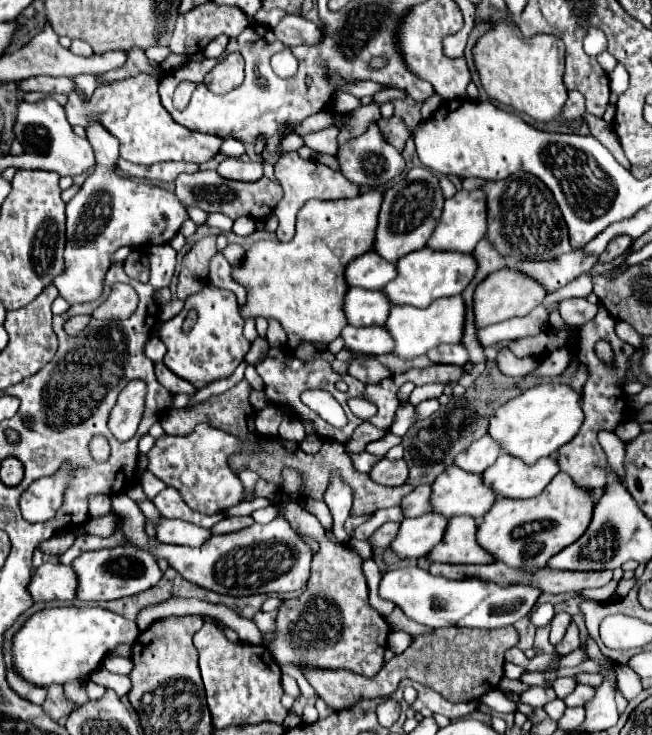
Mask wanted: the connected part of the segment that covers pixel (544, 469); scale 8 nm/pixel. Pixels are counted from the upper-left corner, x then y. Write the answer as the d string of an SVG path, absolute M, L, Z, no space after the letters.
M500 454L498 460L482 474L482 478L484 484L496 492L496 496L532 498L538 496L556 474L558 466L554 458L542 458L534 466L526 466L518 462L518 458Z

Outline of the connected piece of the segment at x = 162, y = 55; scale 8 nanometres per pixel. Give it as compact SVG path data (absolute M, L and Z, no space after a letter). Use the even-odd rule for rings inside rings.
M153 46L146 50L146 56L150 60L156 60L158 62L163 61L166 59L171 53L169 46Z

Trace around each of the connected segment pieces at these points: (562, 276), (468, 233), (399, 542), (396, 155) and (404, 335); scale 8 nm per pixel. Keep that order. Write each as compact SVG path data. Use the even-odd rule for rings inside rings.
M572 250L568 254L562 254L562 258L548 262L518 262L516 270L540 282L546 288L546 292L556 292L558 288L566 286L570 280L578 278L580 274L590 272L596 262L598 258L588 260L582 258L580 250Z
M458 190L450 200L444 202L442 216L438 220L438 226L434 228L428 248L432 250L452 250L452 252L462 252L470 254L474 252L474 246L484 238L486 234L486 198L480 190Z
M438 514L406 518L402 520L396 538L390 542L390 550L398 558L422 558L442 540L446 522L448 520L438 518Z
M372 122L368 126L366 134L350 140L344 148L340 148L336 156L340 160L342 174L346 174L346 178L350 178L350 182L360 184L360 186L370 186L370 188L384 186L404 170L402 154L398 150L394 150L394 146L390 146L388 142L382 140L382 134L380 134L376 122Z
M450 296L450 298L434 300L428 308L392 306L384 328L394 340L392 354L396 354L402 360L412 360L440 344L448 344L448 342L458 344L462 338L462 324L464 324L464 300L462 296Z

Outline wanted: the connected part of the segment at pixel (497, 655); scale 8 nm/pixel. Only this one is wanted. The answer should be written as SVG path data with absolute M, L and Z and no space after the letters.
M506 626L506 628L496 628L496 630L482 630L482 628L464 628L464 627L445 627L434 630L432 634L424 634L424 636L416 636L414 642L402 652L402 654L394 654L388 662L384 662L382 670L372 676L372 678L364 678L364 676L358 676L350 670L314 670L314 668L308 668L304 670L304 676L306 680L312 684L312 688L318 692L318 696L330 706L334 708L336 712L340 710L346 710L346 708L352 708L354 702L360 702L360 700L372 700L372 698L384 698L384 696L390 696L394 690L396 690L396 684L402 680L402 678L410 678L410 680L416 680L432 690L436 690L438 694L442 694L446 700L450 702L472 702L480 696L484 696L486 692L494 690L498 686L498 682L502 680L504 676L504 654L508 648L516 646L518 644L518 632L514 630L514 626Z

